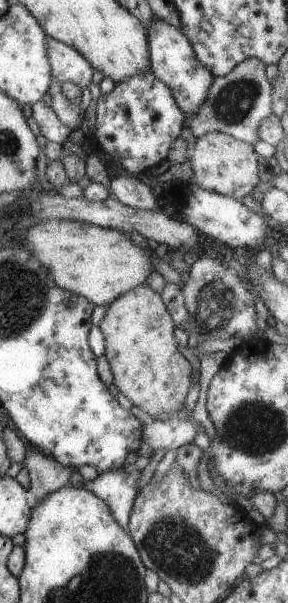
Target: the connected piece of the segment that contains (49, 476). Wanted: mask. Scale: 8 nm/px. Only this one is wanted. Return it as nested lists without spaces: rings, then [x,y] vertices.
[[[26,443],[26,454],[23,466],[28,470],[31,482],[30,495],[32,501],[39,501],[48,493],[66,487],[70,476],[79,471],[77,467],[62,466],[56,459],[48,456],[37,446]]]

